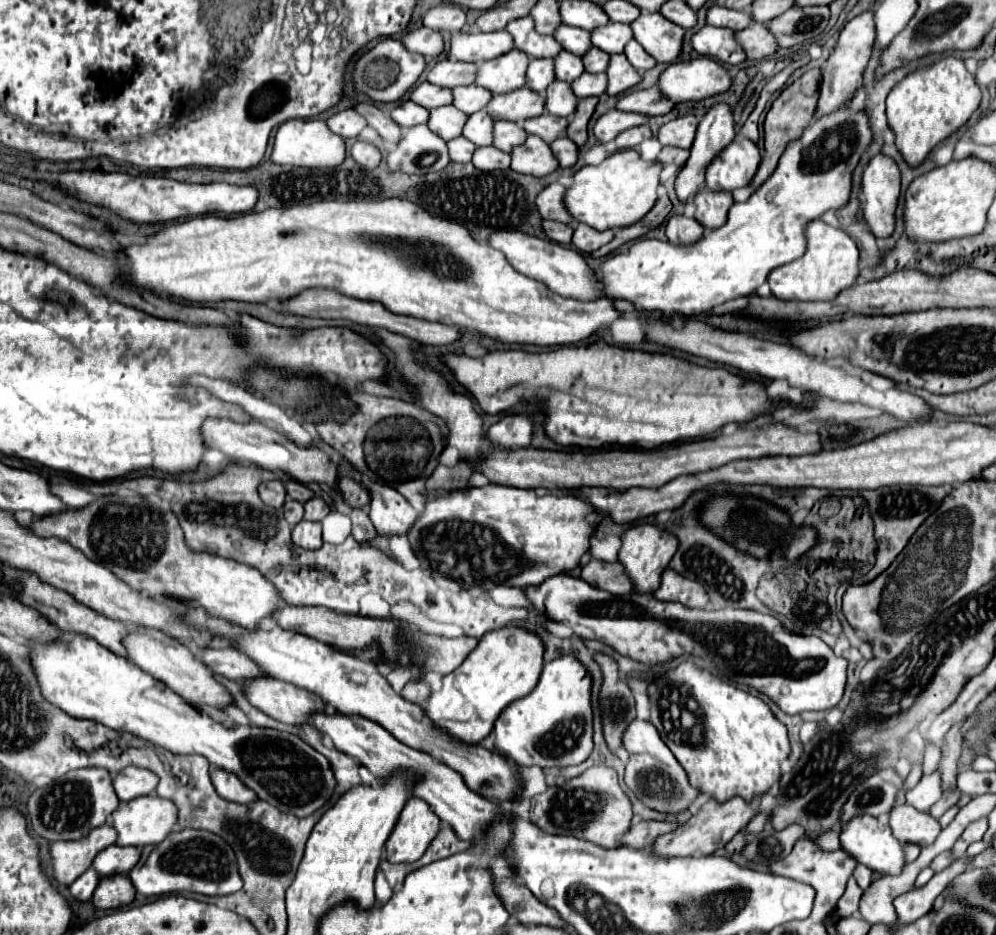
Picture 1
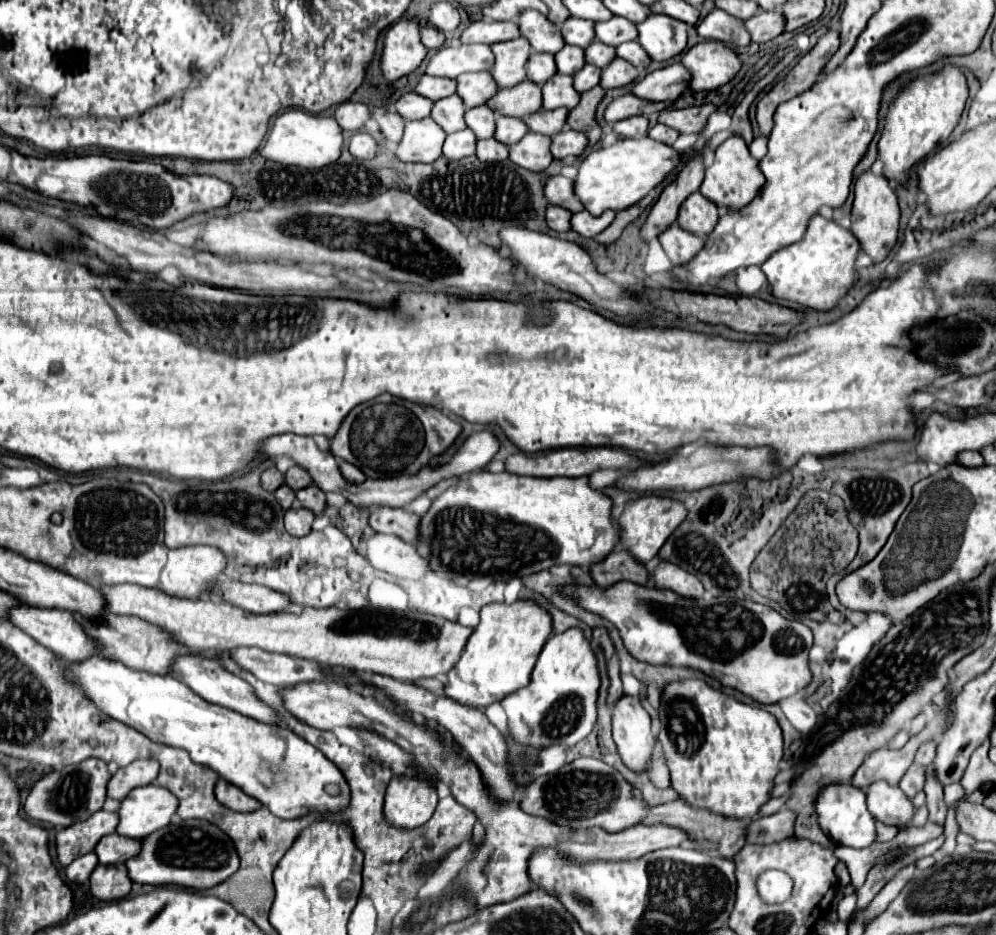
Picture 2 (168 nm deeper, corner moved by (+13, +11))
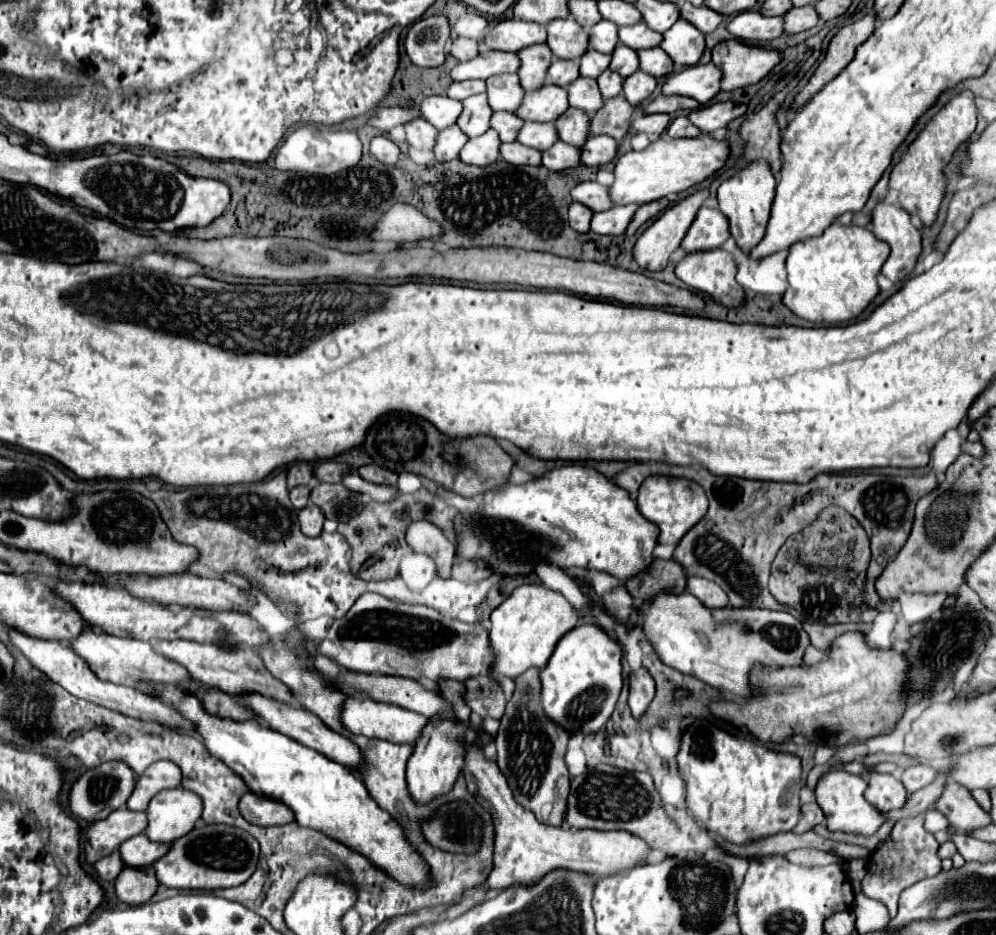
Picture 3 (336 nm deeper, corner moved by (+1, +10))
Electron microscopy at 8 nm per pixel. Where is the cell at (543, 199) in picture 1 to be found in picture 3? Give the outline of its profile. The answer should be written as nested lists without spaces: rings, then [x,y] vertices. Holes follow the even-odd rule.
[[[582,181],[572,191],[570,197],[592,211],[606,211],[612,207],[612,201],[608,197],[608,187],[596,183],[596,181]]]

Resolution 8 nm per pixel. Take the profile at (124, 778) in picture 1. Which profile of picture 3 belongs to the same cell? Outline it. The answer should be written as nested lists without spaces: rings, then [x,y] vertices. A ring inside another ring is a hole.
[[[158,761],[152,763],[138,779],[134,785],[134,791],[128,799],[128,809],[130,811],[144,811],[148,807],[148,801],[162,789],[172,789],[178,787],[182,779],[180,767],[170,761]]]

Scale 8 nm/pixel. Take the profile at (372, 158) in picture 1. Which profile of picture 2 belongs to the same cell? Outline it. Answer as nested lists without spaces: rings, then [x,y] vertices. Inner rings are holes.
[[[356,132],[356,134],[352,136],[348,148],[350,148],[350,154],[352,154],[352,156],[366,160],[366,158],[374,158],[374,156],[376,156],[378,144],[376,144],[376,140],[374,140],[370,134],[366,134],[366,132]]]

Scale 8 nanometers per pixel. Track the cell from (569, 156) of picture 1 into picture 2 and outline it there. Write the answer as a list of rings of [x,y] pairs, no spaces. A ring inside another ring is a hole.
[[[564,128],[560,134],[552,138],[552,154],[556,160],[566,160],[574,156],[582,156],[588,146],[586,134],[574,132],[570,128]]]

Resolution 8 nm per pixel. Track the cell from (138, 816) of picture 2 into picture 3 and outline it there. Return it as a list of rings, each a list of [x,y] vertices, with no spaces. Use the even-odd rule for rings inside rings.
[[[182,787],[176,789],[164,789],[158,795],[154,795],[148,803],[146,815],[148,815],[148,827],[146,827],[146,837],[156,843],[172,843],[180,835],[186,835],[194,823],[200,819],[202,813],[202,799],[194,795],[192,791],[186,791]]]

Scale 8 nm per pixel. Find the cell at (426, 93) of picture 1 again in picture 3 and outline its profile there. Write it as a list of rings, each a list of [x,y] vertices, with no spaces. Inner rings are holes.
[[[458,81],[458,83],[452,83],[448,89],[446,89],[446,95],[450,99],[466,99],[470,95],[476,95],[476,93],[484,93],[486,91],[486,85],[484,81]]]

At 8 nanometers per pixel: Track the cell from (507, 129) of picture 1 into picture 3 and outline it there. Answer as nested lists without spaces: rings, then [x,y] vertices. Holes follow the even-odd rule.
[[[526,121],[516,137],[516,141],[520,141],[522,145],[534,147],[538,151],[544,151],[546,147],[554,145],[556,139],[558,139],[558,133],[554,123],[532,123],[532,121]]]

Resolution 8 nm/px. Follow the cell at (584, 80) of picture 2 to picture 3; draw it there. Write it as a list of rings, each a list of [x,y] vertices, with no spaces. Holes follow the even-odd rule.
[[[606,69],[596,81],[598,81],[600,93],[604,99],[610,99],[610,97],[622,93],[622,77],[610,69]]]

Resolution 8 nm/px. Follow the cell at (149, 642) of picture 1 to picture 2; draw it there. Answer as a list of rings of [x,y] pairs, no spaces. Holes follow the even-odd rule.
[[[190,654],[190,656],[184,656],[184,658],[180,658],[180,660],[176,662],[174,672],[176,672],[176,676],[178,676],[180,682],[184,682],[186,686],[190,686],[200,698],[204,698],[204,700],[210,702],[210,704],[226,706],[228,710],[238,710],[240,714],[250,716],[250,718],[254,718],[254,720],[258,720],[258,722],[266,722],[266,724],[280,720],[276,708],[272,708],[272,706],[268,706],[266,702],[262,702],[262,700],[254,694],[254,688],[252,688],[246,680],[242,680],[242,678],[238,678],[236,674],[228,672],[228,670],[226,670],[220,662],[216,662],[216,660],[208,660],[208,658]]]

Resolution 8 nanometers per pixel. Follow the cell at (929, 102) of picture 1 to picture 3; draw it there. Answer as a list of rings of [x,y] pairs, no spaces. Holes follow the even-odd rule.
[[[962,89],[934,115],[918,137],[900,155],[900,161],[892,167],[890,189],[898,193],[898,203],[908,211],[916,213],[924,225],[932,225],[944,197],[944,175],[942,169],[950,161],[956,147],[966,141],[976,129],[976,97],[970,89]]]

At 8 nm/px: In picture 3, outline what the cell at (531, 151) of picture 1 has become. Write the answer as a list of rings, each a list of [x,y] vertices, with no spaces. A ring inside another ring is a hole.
[[[556,141],[550,149],[542,151],[542,165],[550,171],[562,171],[562,169],[570,169],[576,167],[580,163],[578,157],[578,147]]]

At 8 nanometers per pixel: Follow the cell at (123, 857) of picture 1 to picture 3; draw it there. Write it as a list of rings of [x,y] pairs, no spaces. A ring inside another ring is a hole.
[[[136,835],[136,837],[130,837],[126,843],[122,843],[118,851],[120,851],[124,865],[146,867],[154,863],[156,859],[160,859],[168,851],[168,845],[152,843],[150,839],[146,839],[146,835]]]

